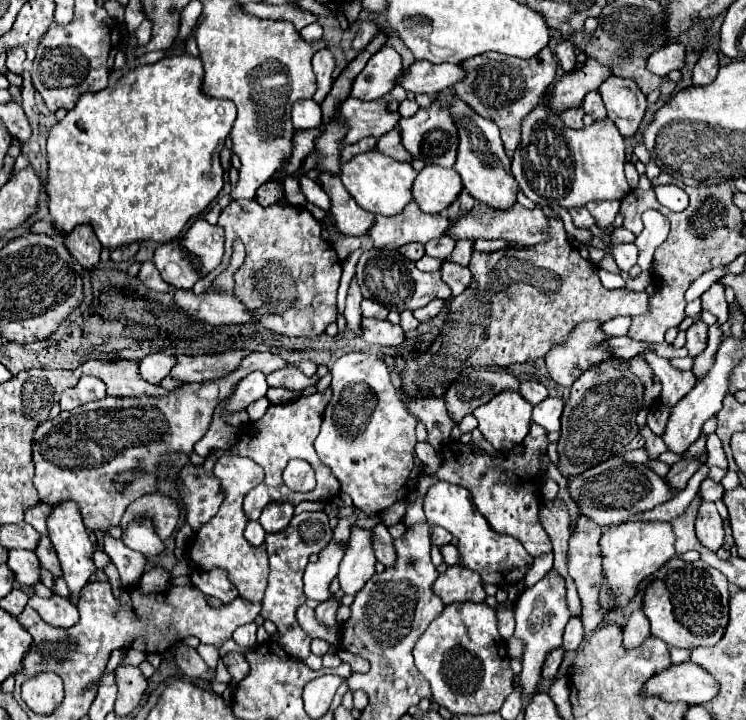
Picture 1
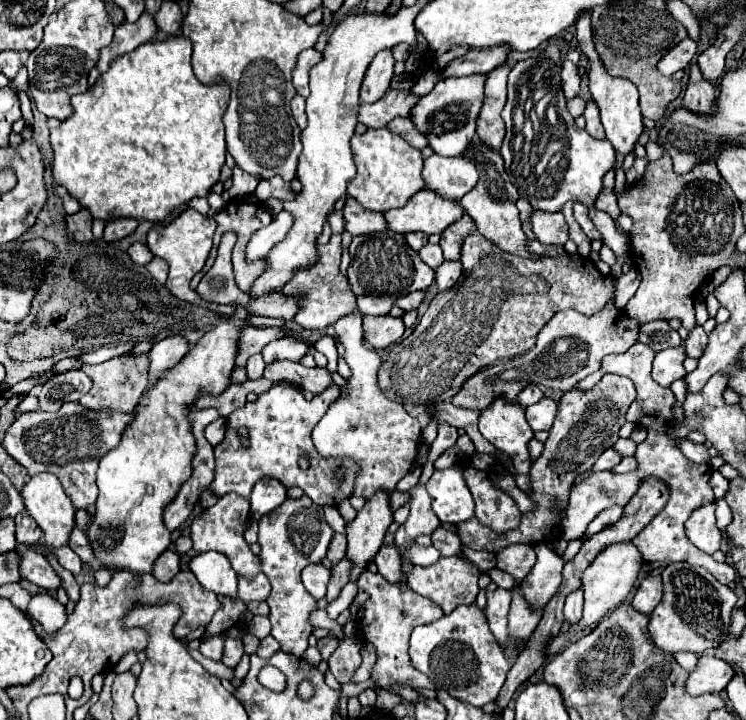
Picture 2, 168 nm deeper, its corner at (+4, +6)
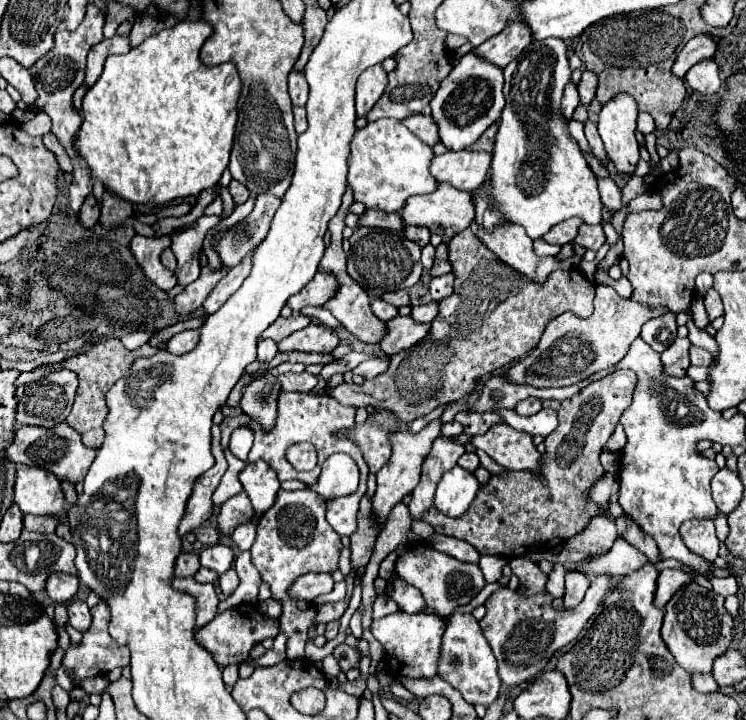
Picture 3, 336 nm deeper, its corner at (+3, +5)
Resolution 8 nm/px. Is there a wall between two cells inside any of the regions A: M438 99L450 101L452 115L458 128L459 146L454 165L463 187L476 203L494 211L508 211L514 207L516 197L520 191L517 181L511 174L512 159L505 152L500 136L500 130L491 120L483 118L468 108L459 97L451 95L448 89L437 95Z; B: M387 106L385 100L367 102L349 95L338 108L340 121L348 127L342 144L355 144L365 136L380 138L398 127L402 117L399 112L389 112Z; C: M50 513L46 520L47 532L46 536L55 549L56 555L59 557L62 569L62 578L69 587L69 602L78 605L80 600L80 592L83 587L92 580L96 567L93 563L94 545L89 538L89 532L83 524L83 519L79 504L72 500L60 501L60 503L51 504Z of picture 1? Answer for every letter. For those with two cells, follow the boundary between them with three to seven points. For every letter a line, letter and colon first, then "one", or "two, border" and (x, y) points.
A: one
B: one
C: one

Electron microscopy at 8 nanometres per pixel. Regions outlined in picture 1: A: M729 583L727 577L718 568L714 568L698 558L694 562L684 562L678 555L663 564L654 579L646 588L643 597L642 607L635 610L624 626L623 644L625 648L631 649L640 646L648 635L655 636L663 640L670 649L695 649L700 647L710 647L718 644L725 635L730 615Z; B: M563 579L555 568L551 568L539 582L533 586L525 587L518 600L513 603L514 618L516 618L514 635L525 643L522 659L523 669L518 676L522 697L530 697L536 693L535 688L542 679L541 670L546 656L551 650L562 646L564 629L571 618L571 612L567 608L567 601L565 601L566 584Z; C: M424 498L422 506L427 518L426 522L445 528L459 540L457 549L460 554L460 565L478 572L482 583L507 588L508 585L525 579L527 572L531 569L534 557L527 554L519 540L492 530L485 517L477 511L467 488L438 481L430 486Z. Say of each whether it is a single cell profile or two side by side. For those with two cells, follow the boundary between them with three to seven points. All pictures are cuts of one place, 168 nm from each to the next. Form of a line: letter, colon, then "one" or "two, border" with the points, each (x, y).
A: two, border (642, 606), (642, 610), (649, 622), (651, 634)
B: one
C: one

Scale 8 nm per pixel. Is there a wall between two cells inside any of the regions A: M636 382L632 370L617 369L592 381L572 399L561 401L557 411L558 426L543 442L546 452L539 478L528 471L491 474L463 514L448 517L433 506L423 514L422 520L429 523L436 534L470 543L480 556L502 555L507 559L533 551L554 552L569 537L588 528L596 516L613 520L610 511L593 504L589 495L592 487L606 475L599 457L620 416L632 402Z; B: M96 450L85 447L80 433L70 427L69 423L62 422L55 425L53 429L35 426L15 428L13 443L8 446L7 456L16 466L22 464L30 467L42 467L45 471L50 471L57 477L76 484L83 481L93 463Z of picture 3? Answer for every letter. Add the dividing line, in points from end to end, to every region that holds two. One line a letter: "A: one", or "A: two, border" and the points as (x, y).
A: one
B: one

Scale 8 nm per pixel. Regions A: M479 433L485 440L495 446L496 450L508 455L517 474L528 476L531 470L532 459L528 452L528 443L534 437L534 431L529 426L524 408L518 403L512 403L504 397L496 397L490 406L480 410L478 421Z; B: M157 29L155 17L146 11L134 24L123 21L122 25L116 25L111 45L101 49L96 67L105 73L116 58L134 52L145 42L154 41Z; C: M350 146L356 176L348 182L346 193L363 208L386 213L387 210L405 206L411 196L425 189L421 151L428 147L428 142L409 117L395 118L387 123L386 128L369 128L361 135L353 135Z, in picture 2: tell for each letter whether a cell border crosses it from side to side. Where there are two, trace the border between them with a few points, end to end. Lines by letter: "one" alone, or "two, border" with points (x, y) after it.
A: one
B: one
C: two, border (386, 128), (400, 135), (420, 151)

